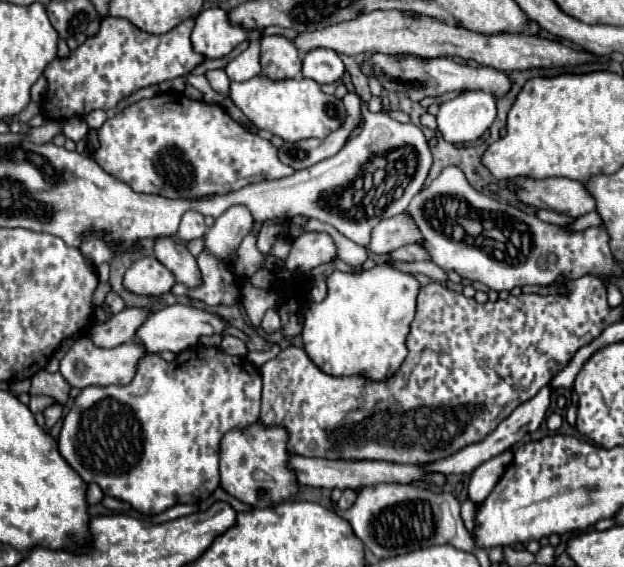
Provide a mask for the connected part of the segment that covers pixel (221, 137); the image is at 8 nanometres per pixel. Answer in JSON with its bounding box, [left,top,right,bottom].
[94,93,294,199]

